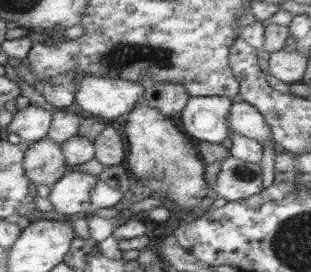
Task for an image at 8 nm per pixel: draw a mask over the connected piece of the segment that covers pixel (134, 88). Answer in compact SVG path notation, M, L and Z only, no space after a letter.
M86 75L73 94L73 102L91 117L115 120L131 112L144 90L141 83Z

